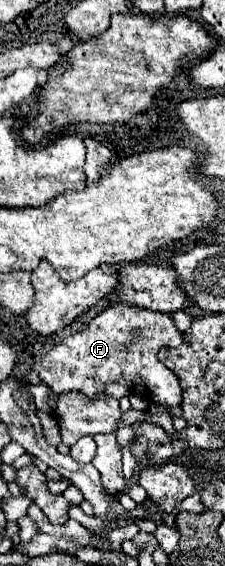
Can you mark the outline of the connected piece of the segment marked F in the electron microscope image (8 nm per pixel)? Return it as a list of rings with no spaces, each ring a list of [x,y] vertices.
[[[111,305],[91,319],[83,331],[53,345],[51,351],[29,369],[25,381],[33,385],[45,383],[55,393],[81,391],[91,397],[103,393],[105,385],[115,381],[125,385],[129,391],[143,395],[151,403],[179,407],[181,385],[175,373],[163,365],[157,356],[161,347],[173,345],[181,345],[181,331],[175,327],[171,315],[141,307]]]

